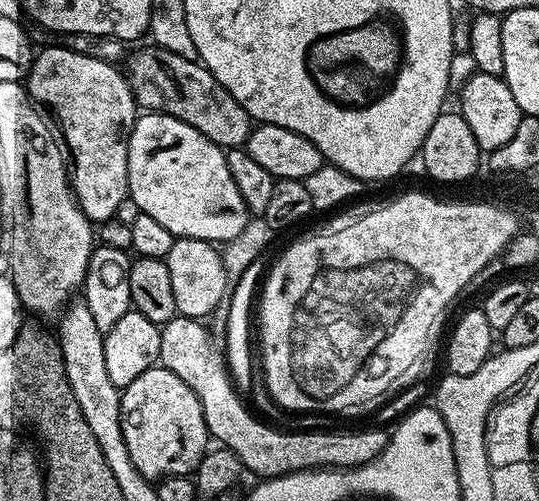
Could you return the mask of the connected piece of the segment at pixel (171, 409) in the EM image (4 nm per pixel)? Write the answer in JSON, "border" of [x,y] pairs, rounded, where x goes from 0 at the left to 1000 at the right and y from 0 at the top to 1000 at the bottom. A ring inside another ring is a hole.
{"border":[[[280,733],[223,786],[224,864],[247,928],[278,960],[314,948],[353,950],[388,898],[380,822],[365,784],[314,737]]]}

